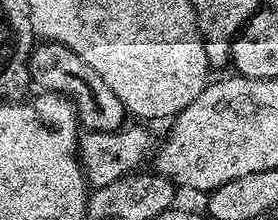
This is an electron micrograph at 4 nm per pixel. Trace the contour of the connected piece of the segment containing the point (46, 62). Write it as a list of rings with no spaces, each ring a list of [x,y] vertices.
[[[40,41],[28,55],[28,78],[37,83],[41,92],[52,91],[55,95],[64,95],[76,106],[76,118],[84,131],[119,131],[125,126],[126,112],[122,101],[110,93],[106,81],[74,53],[74,49],[66,49],[61,43]]]

